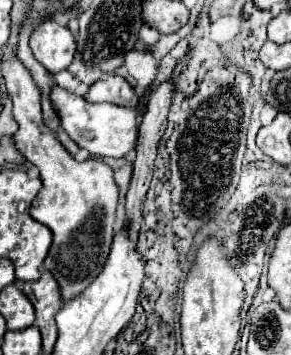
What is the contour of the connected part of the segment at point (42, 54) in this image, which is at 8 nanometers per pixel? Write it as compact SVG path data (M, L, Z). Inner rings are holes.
M49 19L43 21L31 35L29 47L37 61L49 71L59 73L67 69L75 55L75 39L65 25Z

